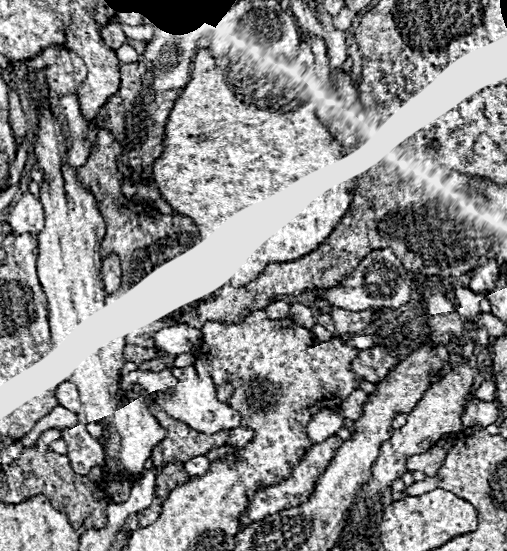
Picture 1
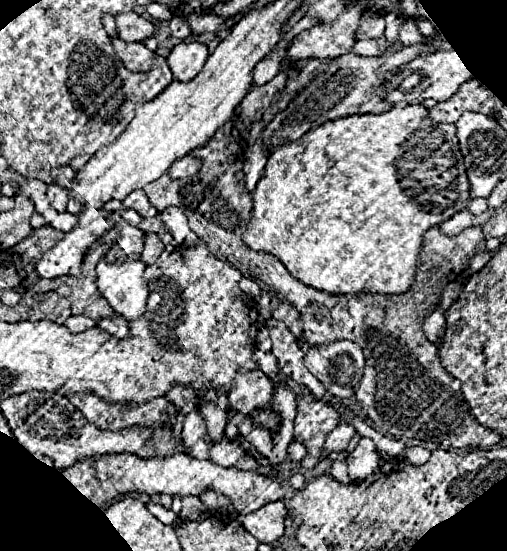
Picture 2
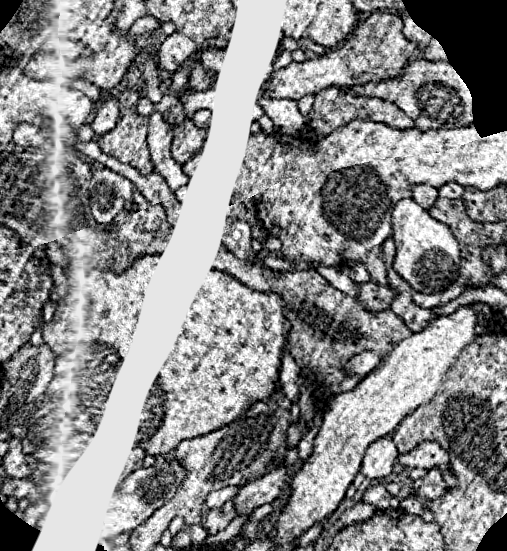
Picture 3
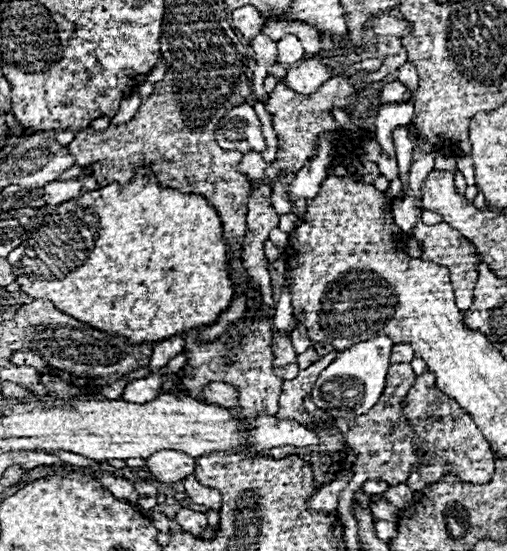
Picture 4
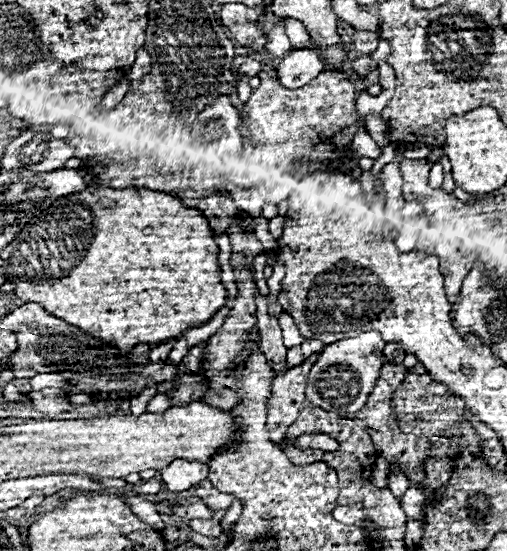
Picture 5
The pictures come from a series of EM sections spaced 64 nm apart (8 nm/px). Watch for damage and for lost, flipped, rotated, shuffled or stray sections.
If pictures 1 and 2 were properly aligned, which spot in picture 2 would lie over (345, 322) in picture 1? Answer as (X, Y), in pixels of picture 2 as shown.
(285, 358)

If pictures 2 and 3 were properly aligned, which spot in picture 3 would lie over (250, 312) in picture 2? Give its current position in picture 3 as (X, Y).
(263, 218)

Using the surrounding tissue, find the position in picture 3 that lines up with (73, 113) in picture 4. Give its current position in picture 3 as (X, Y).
(27, 318)

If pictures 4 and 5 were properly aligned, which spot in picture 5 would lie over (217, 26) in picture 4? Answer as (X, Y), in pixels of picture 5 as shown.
(204, 21)

